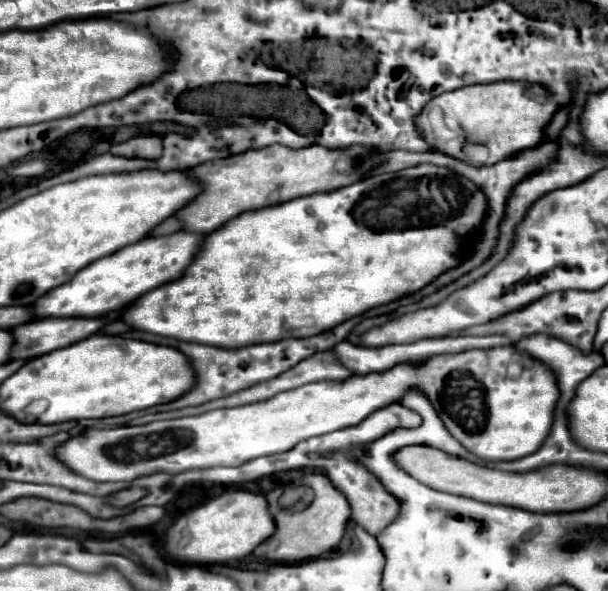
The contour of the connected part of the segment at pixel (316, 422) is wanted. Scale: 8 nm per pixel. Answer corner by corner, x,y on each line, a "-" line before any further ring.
506,345
494,349
470,349
462,353
434,355
422,363
400,363
382,373
368,375
352,375
348,381
318,381
308,383
292,391
278,393
276,397
252,405
232,407
232,409
216,409
196,417
172,419
172,421
154,421
142,427
116,427
116,429
86,429
76,437
64,441
56,451
56,459
74,471
80,477
92,481
134,481
136,477
166,471
166,473
182,473
188,469
204,469
204,467
238,467
246,461
252,461
262,455
282,453
292,449
296,443
326,435
350,425
358,425
370,413
388,407
400,401
410,389
420,391
426,399
430,399
438,417
444,421
446,429
452,433
462,447
472,451
476,457
484,461
512,461
526,455
536,453
542,447
544,439
550,433
554,421
554,409
560,399
560,387
556,375
542,361
534,359
526,351

